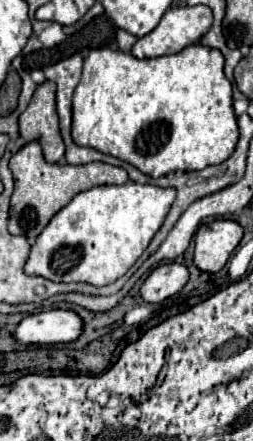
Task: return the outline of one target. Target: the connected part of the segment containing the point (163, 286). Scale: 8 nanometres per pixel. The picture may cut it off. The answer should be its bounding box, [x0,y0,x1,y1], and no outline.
[141,262,189,302]

